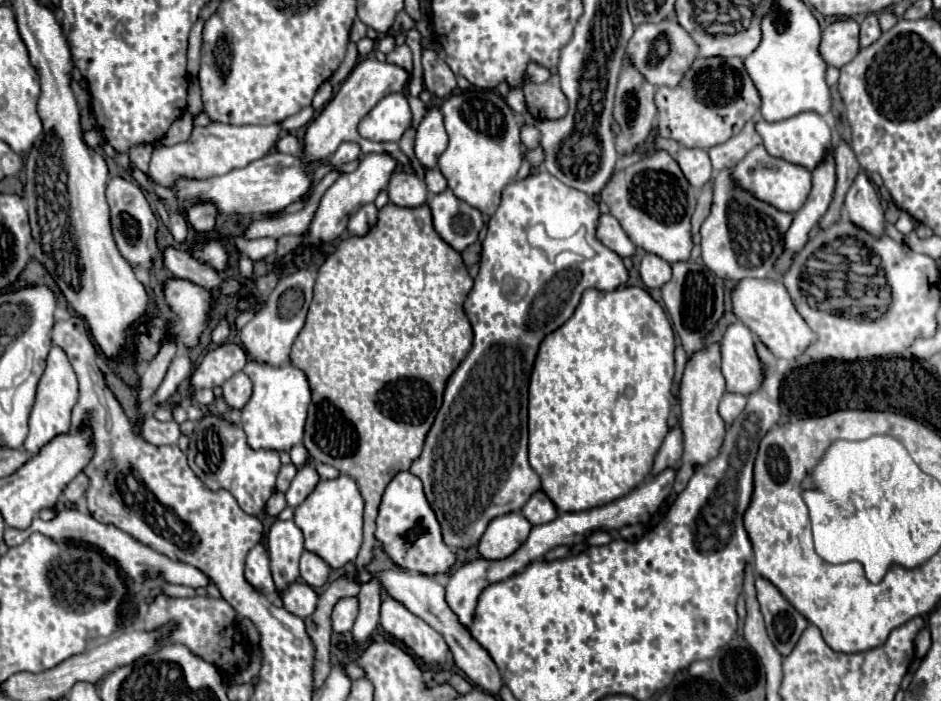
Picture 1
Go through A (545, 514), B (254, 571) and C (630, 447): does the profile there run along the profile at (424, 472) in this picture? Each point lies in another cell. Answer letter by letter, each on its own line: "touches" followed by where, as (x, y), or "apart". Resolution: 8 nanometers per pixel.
A: touches (528, 498)
B: apart
C: touches (567, 320)

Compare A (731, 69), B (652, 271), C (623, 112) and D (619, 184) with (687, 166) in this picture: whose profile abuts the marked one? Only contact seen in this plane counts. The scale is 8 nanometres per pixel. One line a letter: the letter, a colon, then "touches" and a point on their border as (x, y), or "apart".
A: touches (692, 147)
B: apart
C: apart
D: touches (684, 174)

